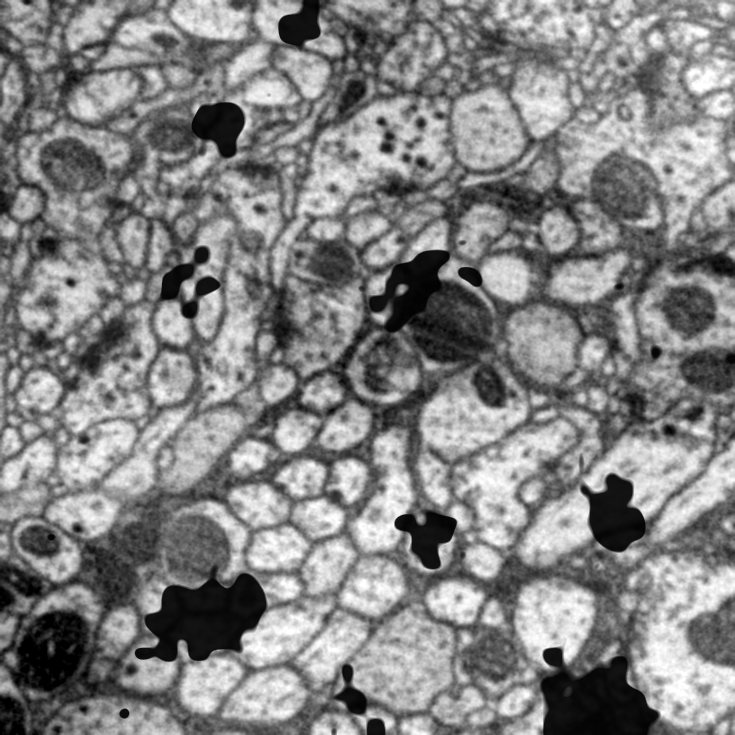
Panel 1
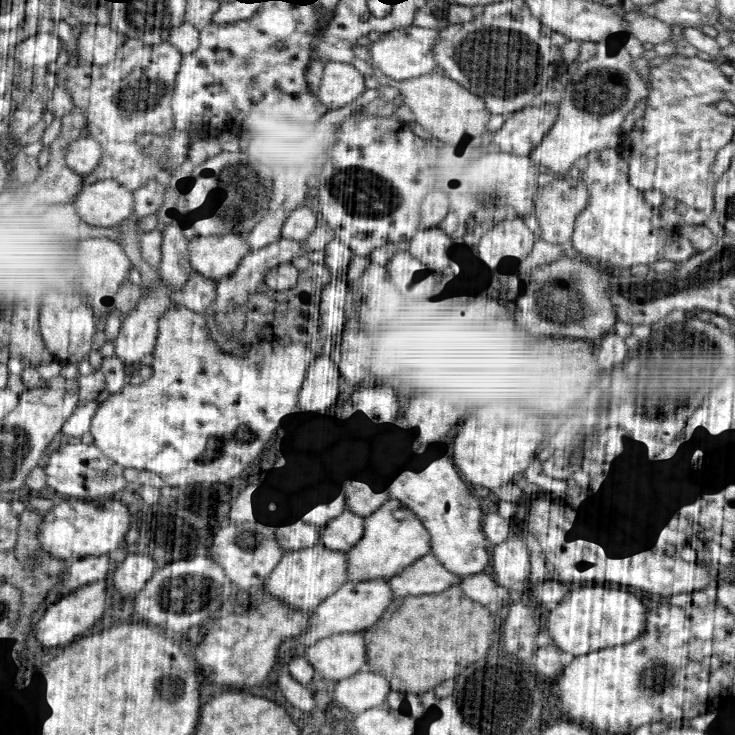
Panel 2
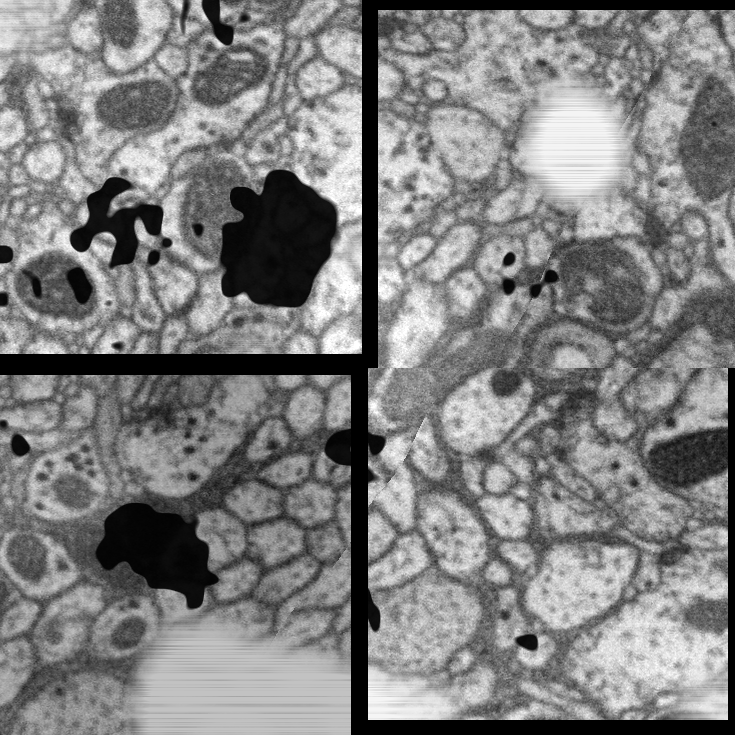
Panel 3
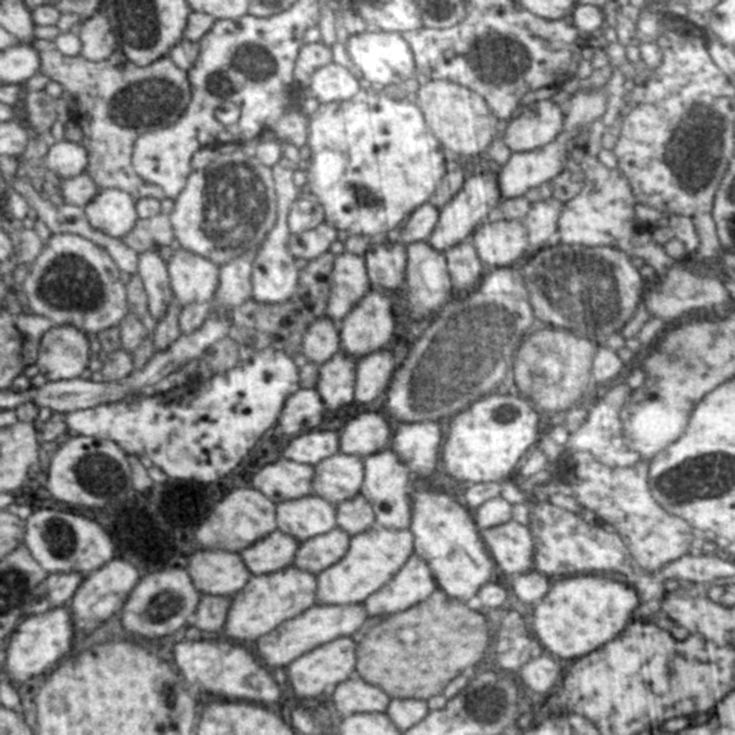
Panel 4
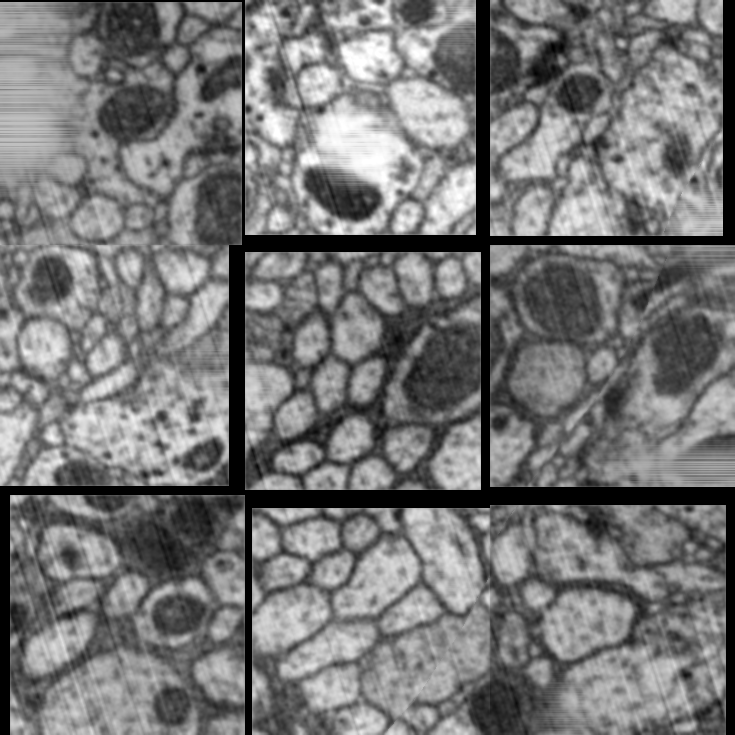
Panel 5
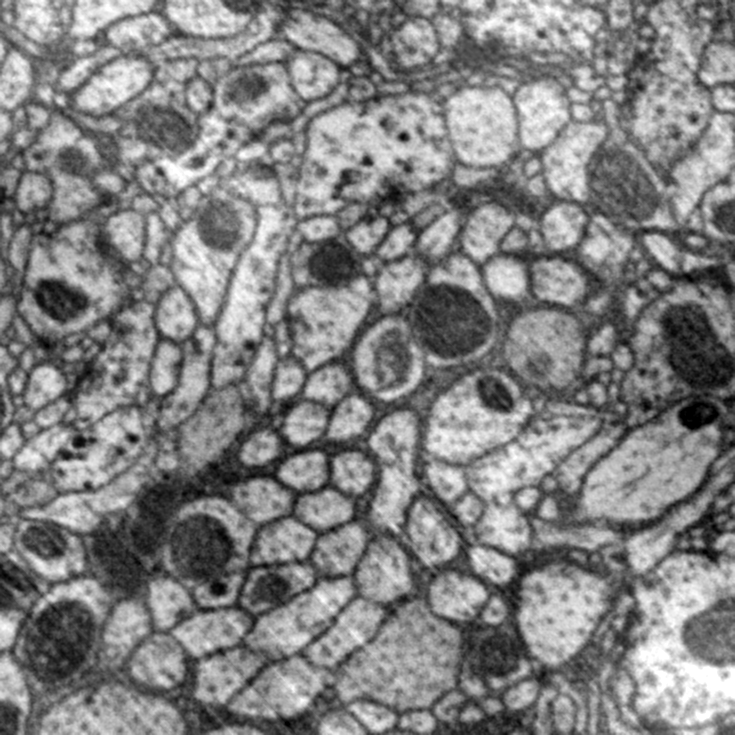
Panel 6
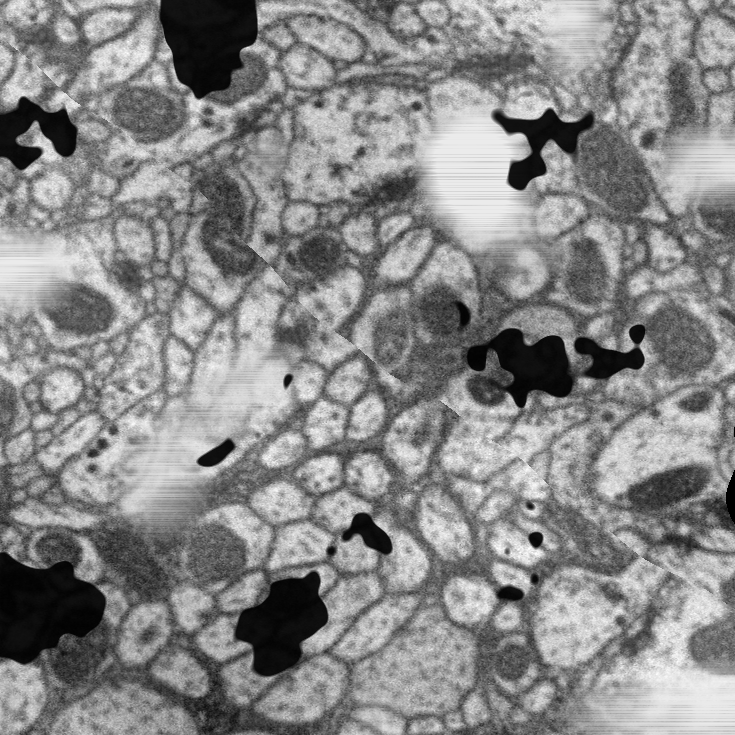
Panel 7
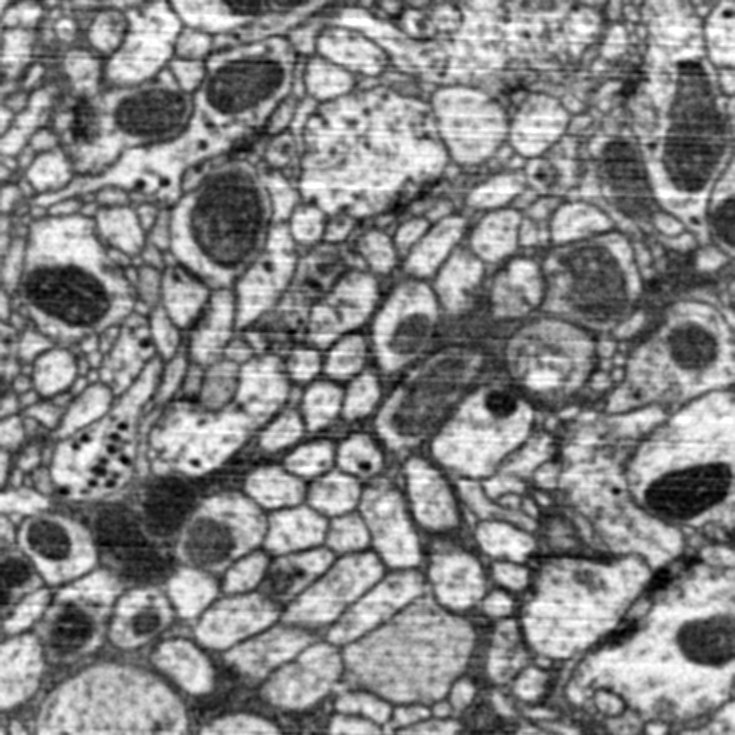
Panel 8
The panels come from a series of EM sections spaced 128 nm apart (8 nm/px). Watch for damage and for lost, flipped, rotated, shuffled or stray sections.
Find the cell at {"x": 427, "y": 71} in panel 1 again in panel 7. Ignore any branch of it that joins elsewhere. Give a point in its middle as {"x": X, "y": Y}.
{"x": 404, "y": 23}

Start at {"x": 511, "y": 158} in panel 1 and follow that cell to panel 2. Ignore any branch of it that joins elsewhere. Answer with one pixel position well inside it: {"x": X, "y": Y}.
{"x": 447, "y": 111}

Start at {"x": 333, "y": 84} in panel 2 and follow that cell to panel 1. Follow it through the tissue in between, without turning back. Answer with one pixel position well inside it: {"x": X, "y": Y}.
{"x": 311, "y": 74}

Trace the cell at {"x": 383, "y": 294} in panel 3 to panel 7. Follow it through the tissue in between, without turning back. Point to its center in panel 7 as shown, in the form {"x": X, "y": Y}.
{"x": 359, "y": 231}

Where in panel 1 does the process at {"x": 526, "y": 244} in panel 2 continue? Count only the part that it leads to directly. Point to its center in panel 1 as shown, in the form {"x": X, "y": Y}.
{"x": 481, "y": 224}

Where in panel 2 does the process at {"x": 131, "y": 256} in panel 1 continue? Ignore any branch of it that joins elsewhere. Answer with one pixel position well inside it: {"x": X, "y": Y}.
{"x": 107, "y": 203}

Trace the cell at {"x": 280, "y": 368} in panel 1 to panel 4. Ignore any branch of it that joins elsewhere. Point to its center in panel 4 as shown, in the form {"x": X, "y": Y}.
{"x": 321, "y": 343}

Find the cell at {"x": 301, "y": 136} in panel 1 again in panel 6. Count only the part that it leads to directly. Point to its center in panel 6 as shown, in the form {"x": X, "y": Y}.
{"x": 337, "y": 97}

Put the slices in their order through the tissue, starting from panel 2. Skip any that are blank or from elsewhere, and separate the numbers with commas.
2, 5, 4, 3, 8, 7, 6, 1

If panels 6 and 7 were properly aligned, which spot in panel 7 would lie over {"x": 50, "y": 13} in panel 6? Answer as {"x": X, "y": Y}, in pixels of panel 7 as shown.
{"x": 38, "y": 4}

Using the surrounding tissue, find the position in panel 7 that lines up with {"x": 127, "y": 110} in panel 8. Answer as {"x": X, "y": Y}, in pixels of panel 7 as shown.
{"x": 115, "y": 101}

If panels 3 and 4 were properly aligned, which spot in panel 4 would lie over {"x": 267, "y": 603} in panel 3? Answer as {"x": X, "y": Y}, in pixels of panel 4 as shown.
{"x": 292, "y": 585}

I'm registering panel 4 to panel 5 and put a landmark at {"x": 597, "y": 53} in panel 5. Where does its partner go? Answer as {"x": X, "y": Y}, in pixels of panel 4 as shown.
{"x": 616, "y": 53}

